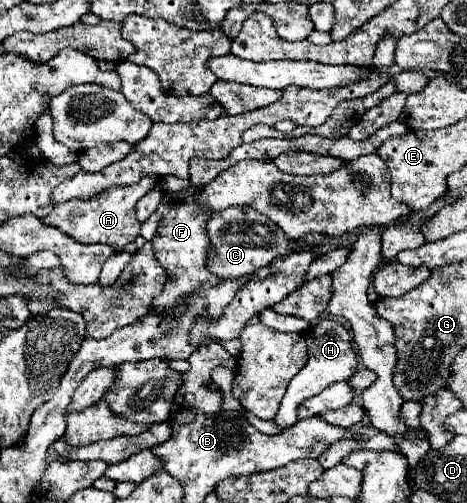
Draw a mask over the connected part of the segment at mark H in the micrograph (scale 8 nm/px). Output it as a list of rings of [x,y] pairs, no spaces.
[[[323,318],[319,320],[307,334],[305,334],[305,342],[307,342],[307,352],[309,352],[309,360],[305,364],[305,368],[289,382],[287,392],[281,400],[281,406],[277,410],[275,422],[279,428],[287,428],[293,426],[299,418],[297,418],[297,408],[301,406],[303,400],[317,396],[321,390],[325,390],[327,386],[349,378],[355,370],[357,370],[357,352],[355,348],[351,348],[353,338],[347,334],[347,330],[341,330],[339,320],[335,318]]]

